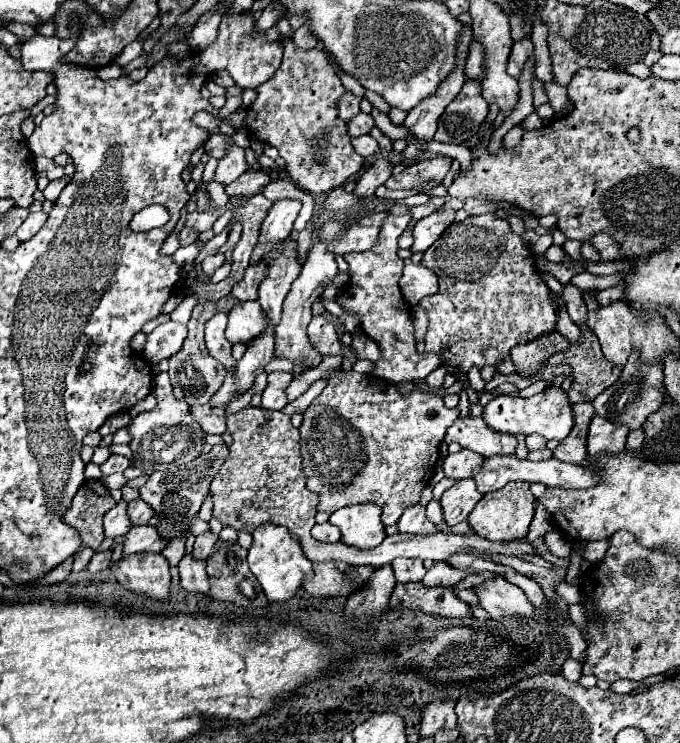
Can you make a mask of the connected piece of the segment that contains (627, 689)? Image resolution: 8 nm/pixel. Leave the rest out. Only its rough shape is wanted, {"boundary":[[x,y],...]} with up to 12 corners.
{"boundary":[[621,679],[609,689],[619,695],[629,695],[631,691],[645,687],[641,681]]}

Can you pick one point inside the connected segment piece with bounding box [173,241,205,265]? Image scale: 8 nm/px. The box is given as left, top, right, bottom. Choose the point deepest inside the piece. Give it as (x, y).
(186, 255)

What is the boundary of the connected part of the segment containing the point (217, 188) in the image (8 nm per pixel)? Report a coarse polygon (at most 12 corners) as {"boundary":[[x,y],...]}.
{"boundary":[[211,181],[209,207],[215,211],[227,205],[229,195],[223,191],[223,185]]}

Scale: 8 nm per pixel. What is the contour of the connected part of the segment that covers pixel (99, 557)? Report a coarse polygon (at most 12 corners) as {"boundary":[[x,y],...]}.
{"boundary":[[97,551],[87,569],[91,573],[107,569],[111,551]]}

